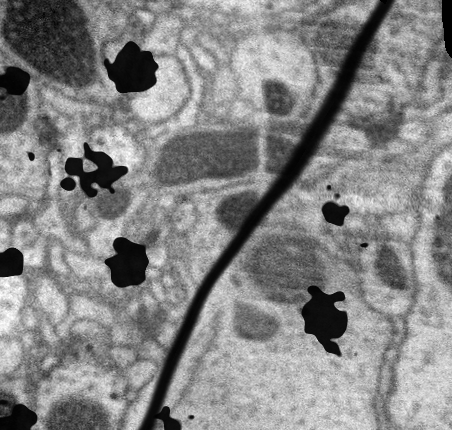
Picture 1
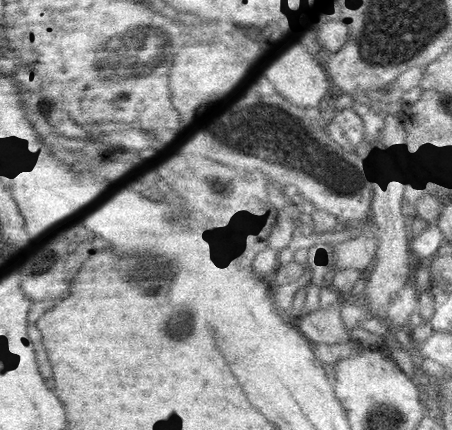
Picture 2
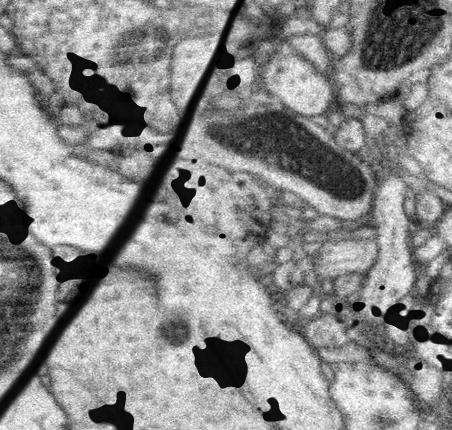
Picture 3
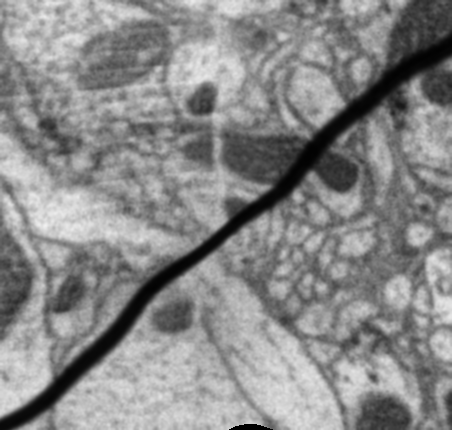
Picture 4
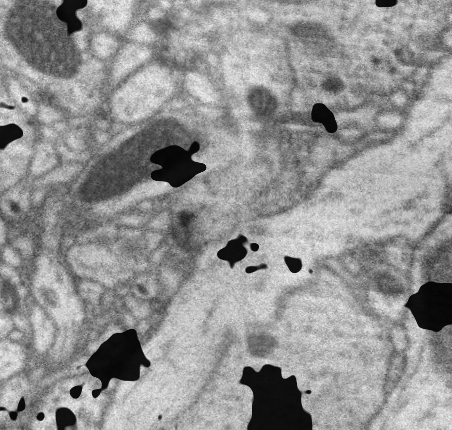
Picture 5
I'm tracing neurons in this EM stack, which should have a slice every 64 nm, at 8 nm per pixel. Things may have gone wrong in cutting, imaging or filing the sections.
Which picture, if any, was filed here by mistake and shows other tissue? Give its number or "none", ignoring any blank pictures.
none

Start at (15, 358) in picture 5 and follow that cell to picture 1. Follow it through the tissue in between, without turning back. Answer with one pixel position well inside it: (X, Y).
(1, 358)

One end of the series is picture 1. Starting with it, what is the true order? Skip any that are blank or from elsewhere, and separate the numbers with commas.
1, 4, 2, 3, 5

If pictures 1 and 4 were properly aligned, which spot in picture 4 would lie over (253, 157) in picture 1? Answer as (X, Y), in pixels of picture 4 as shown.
(226, 157)

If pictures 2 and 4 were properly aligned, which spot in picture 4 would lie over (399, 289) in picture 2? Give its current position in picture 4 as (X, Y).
(394, 283)

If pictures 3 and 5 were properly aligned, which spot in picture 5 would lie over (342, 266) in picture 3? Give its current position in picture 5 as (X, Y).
(100, 272)

